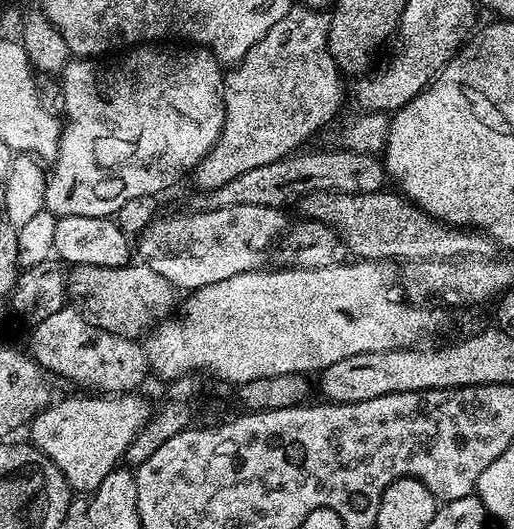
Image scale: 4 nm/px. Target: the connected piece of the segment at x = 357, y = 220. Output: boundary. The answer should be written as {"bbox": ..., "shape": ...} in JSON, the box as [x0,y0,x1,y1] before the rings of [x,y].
{"bbox":[297,190,497,260],"shape":[[[395,190],[373,194],[311,192],[299,197],[297,206],[306,219],[332,228],[347,243],[348,253],[361,260],[462,260],[491,258],[497,252],[497,245],[491,237],[478,230],[456,228],[434,220]]]}

